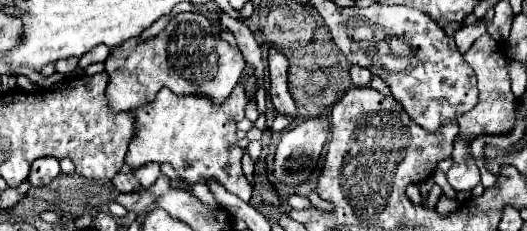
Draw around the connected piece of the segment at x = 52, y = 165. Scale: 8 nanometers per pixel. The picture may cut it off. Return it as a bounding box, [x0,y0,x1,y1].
[28,156,60,186]

